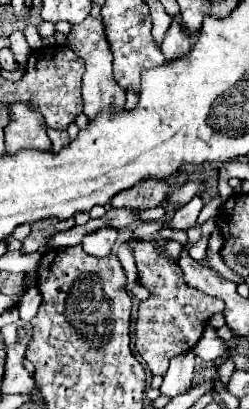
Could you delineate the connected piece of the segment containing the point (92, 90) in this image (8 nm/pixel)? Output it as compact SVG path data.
M88 16L78 26L72 26L72 32L66 36L66 46L70 50L74 50L86 62L86 72L82 76L84 114L88 118L94 118L102 108L124 106L126 90L122 86L118 86L118 82L114 82L114 76L112 76L112 54L110 54L110 44L106 42L106 32L104 32L102 20Z

